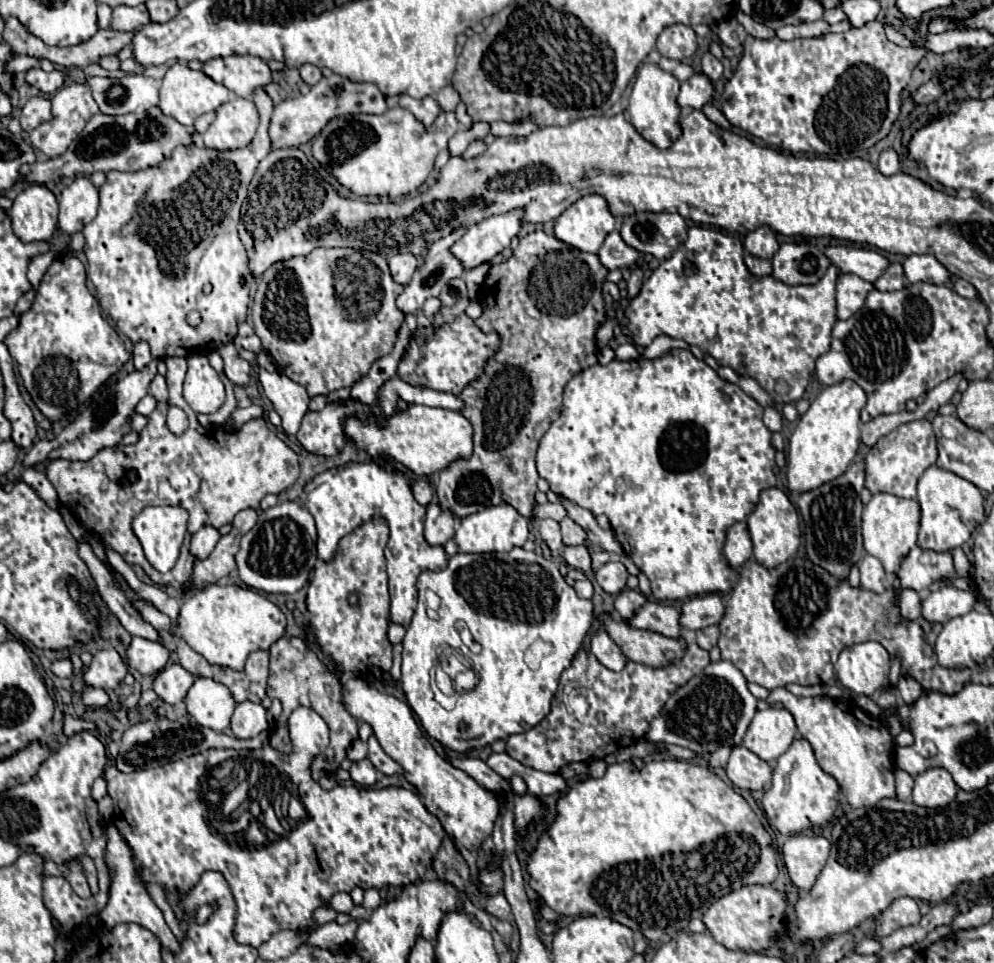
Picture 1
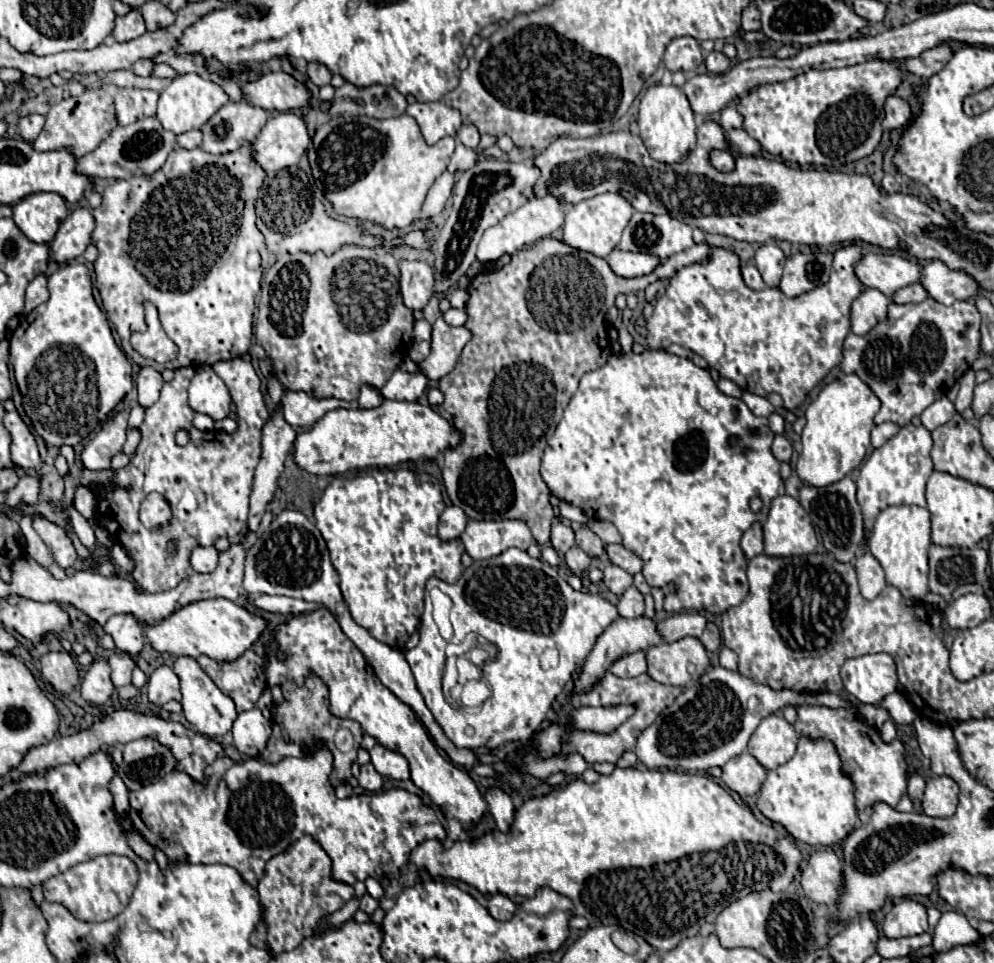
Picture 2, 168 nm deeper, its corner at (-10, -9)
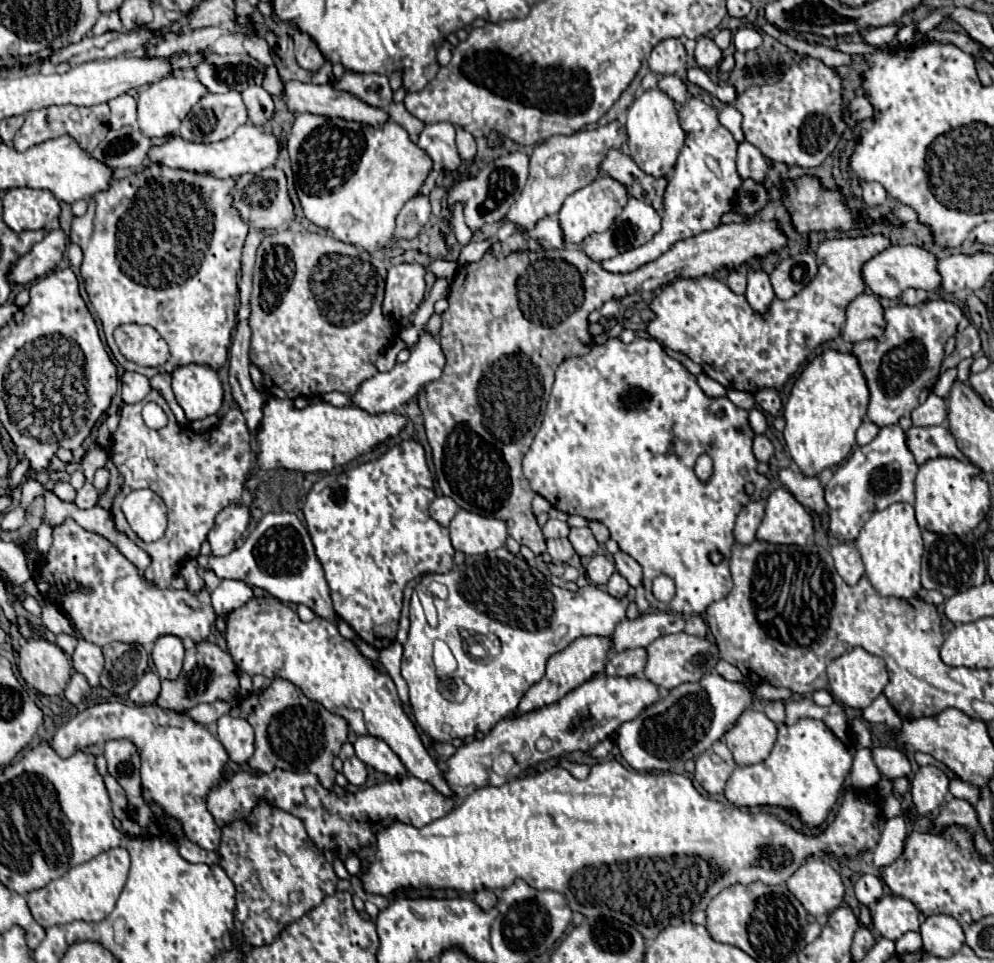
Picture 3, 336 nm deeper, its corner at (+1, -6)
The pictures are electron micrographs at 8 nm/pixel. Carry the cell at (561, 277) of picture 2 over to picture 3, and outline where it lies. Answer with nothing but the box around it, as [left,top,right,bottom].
[417,221,787,557]

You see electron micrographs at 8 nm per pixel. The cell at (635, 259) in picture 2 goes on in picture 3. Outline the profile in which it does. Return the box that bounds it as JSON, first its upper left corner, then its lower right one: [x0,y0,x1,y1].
[603,97,743,273]

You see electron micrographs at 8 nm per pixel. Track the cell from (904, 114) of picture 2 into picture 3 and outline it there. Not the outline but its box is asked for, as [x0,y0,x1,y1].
[847,95,873,121]

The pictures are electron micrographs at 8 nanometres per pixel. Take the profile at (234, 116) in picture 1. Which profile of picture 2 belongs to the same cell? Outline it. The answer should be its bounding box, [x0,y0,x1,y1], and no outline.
[202,102,268,154]

